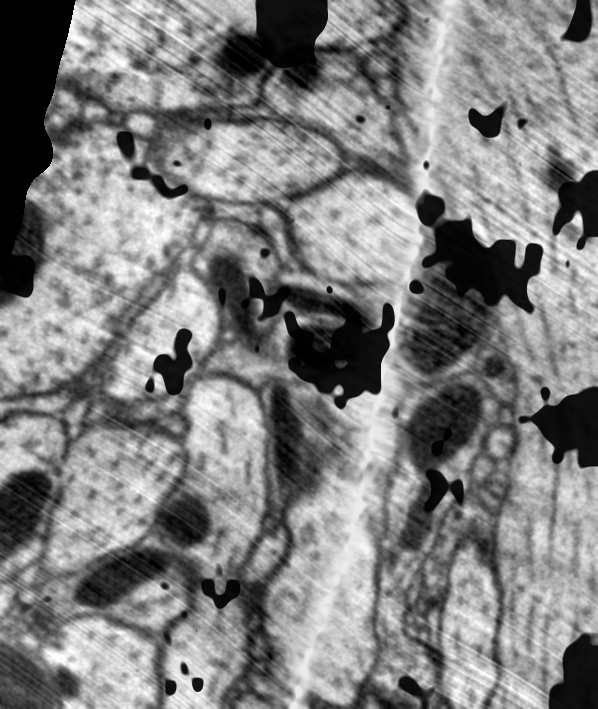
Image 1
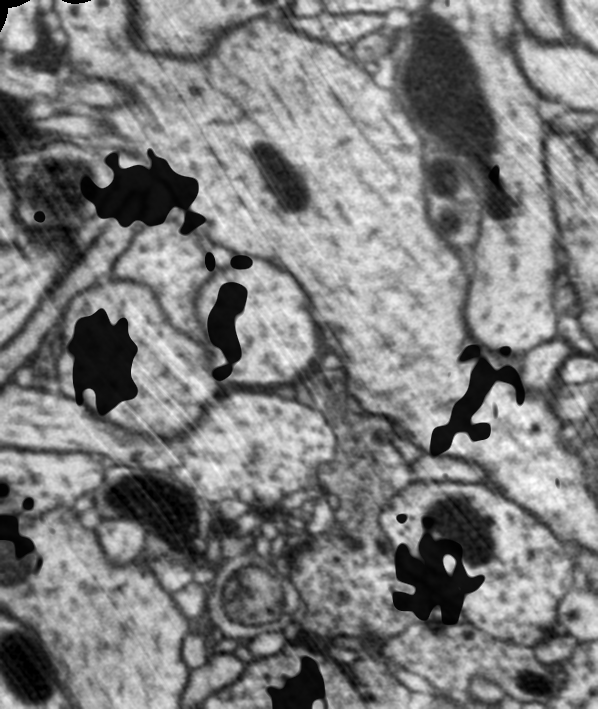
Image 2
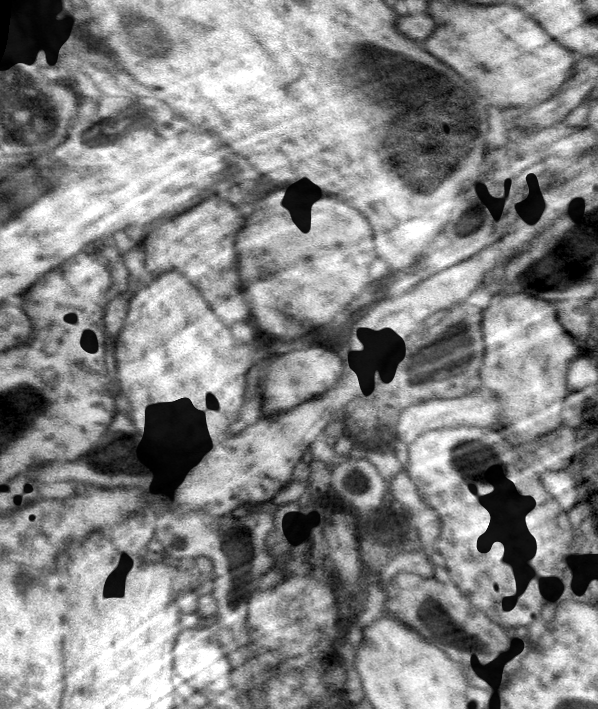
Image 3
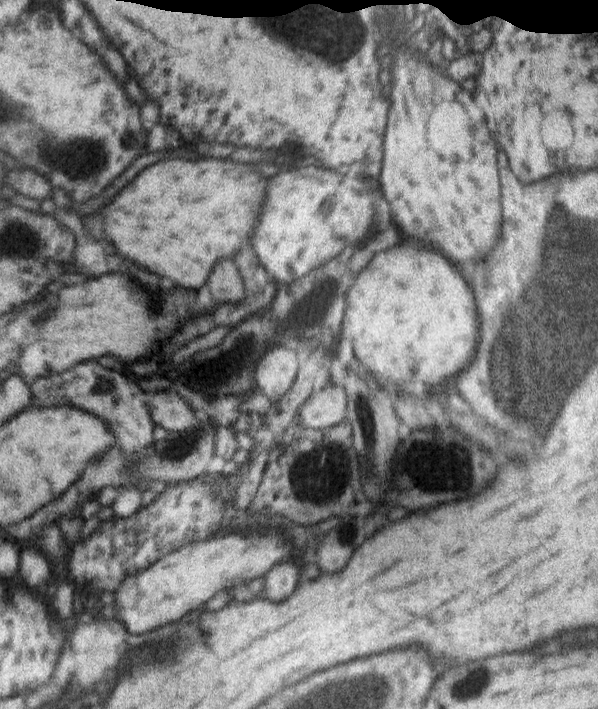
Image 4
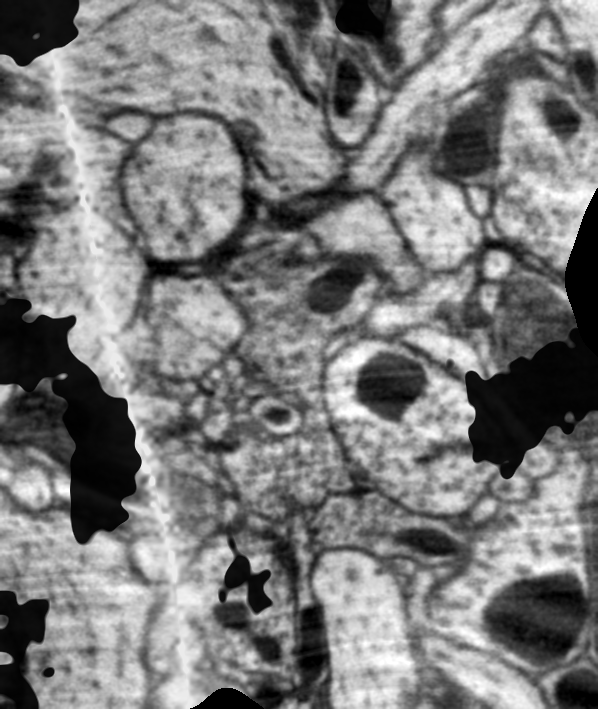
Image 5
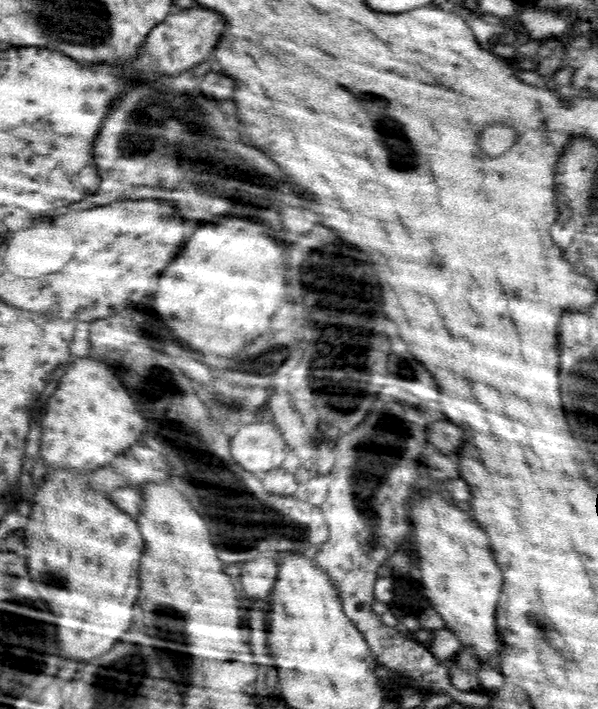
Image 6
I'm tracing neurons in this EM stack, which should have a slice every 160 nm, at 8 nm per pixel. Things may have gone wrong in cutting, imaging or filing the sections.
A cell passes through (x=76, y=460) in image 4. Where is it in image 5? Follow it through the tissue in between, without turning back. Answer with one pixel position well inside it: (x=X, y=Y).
(x=368, y=677)

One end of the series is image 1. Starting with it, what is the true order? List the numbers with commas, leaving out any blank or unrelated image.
1, 6, 4, 3, 5, 2

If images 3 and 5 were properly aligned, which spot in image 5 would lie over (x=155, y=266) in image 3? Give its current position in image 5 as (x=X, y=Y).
(x=64, y=224)

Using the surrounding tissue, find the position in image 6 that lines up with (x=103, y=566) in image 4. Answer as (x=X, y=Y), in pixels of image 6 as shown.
(x=430, y=605)

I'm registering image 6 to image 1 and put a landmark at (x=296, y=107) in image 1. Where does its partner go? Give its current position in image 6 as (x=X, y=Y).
(x=139, y=182)

